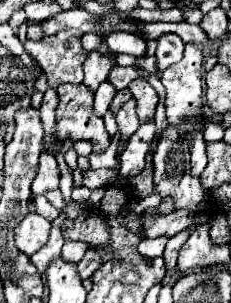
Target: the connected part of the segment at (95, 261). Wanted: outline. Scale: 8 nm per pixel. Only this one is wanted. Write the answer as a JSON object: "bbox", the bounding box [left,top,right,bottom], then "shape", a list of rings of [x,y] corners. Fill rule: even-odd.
{"bbox":[76,248,102,278],"shape":[[[90,248],[90,250],[84,254],[84,258],[78,262],[78,266],[76,266],[80,278],[90,278],[92,272],[94,272],[100,264],[102,264],[102,258]]]}

